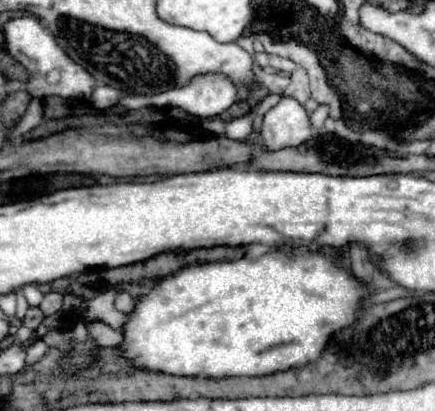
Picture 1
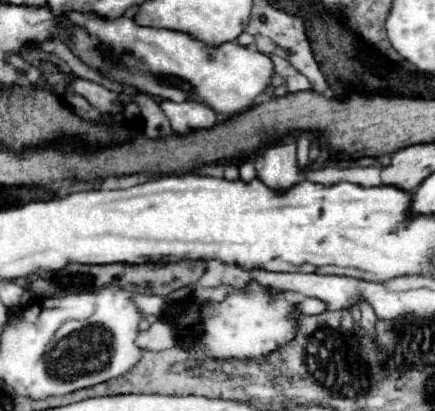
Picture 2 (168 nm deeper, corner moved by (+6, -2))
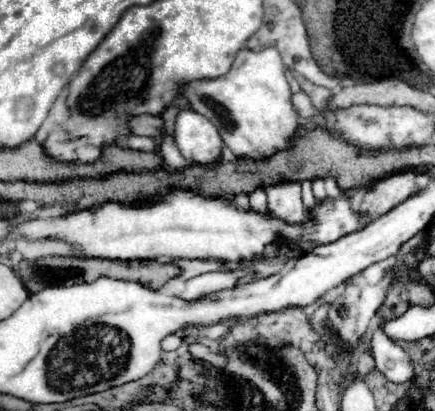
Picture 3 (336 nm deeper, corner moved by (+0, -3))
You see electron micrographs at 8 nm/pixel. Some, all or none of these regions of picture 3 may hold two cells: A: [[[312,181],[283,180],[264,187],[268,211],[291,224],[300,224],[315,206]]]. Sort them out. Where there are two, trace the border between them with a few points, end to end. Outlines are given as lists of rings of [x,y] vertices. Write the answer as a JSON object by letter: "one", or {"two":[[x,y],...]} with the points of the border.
{"A":{"two":[[301,182],[301,200],[307,213]]}}

